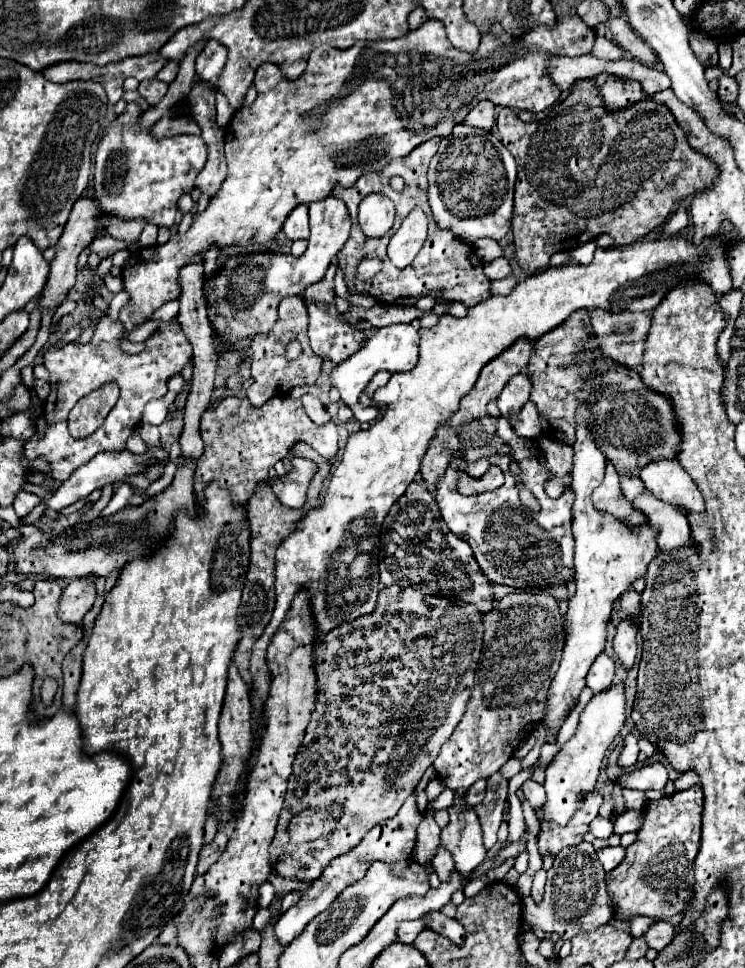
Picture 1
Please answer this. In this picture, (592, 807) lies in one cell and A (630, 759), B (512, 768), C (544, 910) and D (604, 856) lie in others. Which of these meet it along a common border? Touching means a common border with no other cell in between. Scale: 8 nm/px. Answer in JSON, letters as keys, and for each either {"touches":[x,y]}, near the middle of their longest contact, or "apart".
{"A":"apart","B":"apart","C":{"touches":[569,846]},"D":"apart"}

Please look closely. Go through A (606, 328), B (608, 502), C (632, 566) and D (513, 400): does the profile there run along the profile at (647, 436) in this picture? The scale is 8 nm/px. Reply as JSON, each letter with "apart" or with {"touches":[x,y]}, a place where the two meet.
{"A":{"touches":[604,351]},"B":{"touches":[615,468]},"C":{"touches":[589,430]},"D":{"touches":[530,385]}}

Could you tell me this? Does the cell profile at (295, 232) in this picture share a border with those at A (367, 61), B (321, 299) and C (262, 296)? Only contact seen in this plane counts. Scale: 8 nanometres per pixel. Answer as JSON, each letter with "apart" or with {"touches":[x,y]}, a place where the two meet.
{"A":{"touches":[291,211]},"B":"apart","C":{"touches":[308,221]}}

